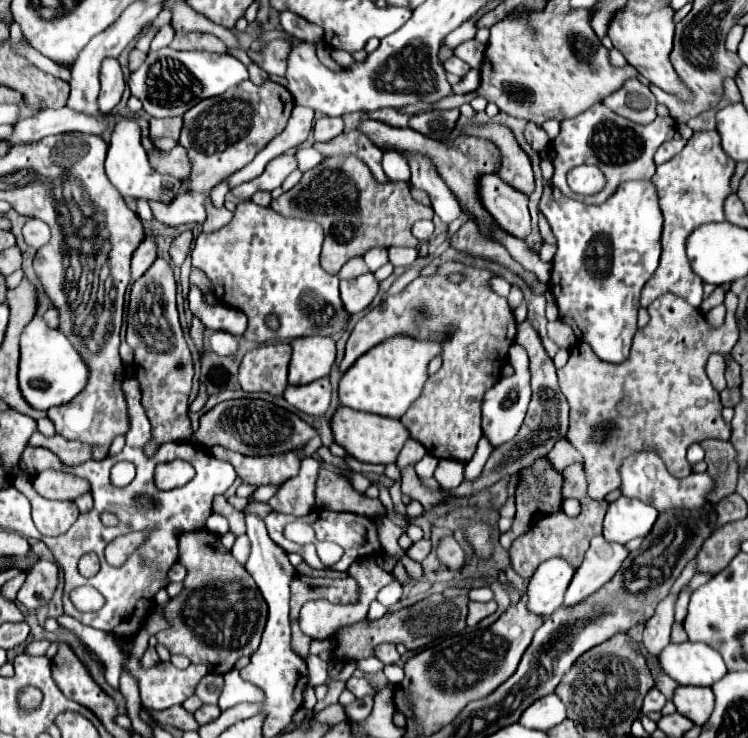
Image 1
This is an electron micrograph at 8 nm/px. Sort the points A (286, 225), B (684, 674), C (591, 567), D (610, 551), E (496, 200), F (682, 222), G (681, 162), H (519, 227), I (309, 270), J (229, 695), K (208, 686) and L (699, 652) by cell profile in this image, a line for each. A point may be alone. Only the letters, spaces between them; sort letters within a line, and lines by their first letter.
A I
B L
C D
E H
F G
J
K

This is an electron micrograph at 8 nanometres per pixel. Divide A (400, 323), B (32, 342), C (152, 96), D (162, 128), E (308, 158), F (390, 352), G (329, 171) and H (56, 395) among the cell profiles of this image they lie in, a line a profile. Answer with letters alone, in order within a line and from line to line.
A
B H
C
D
E
F
G

